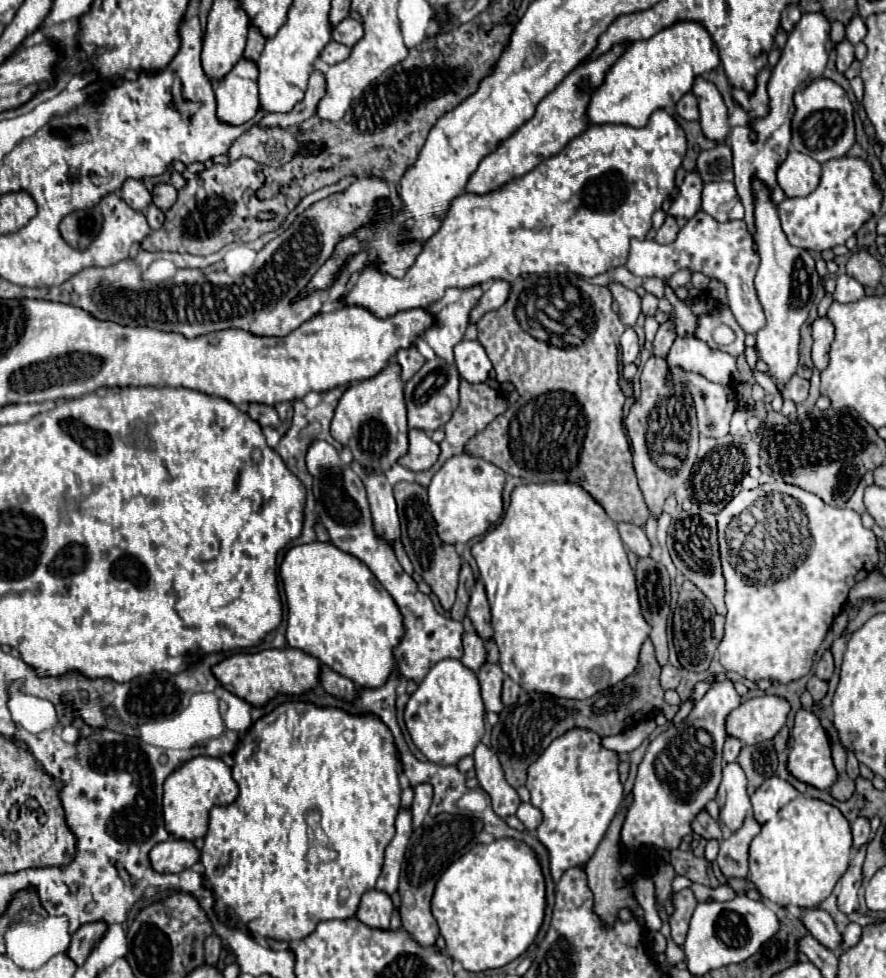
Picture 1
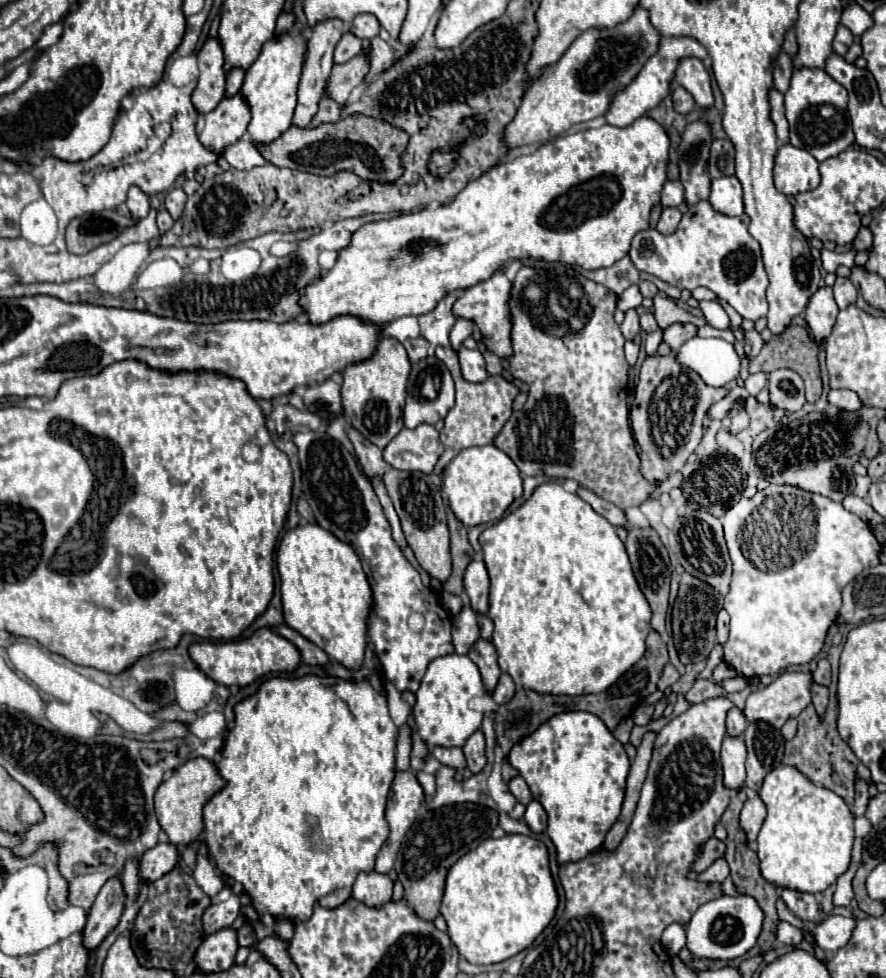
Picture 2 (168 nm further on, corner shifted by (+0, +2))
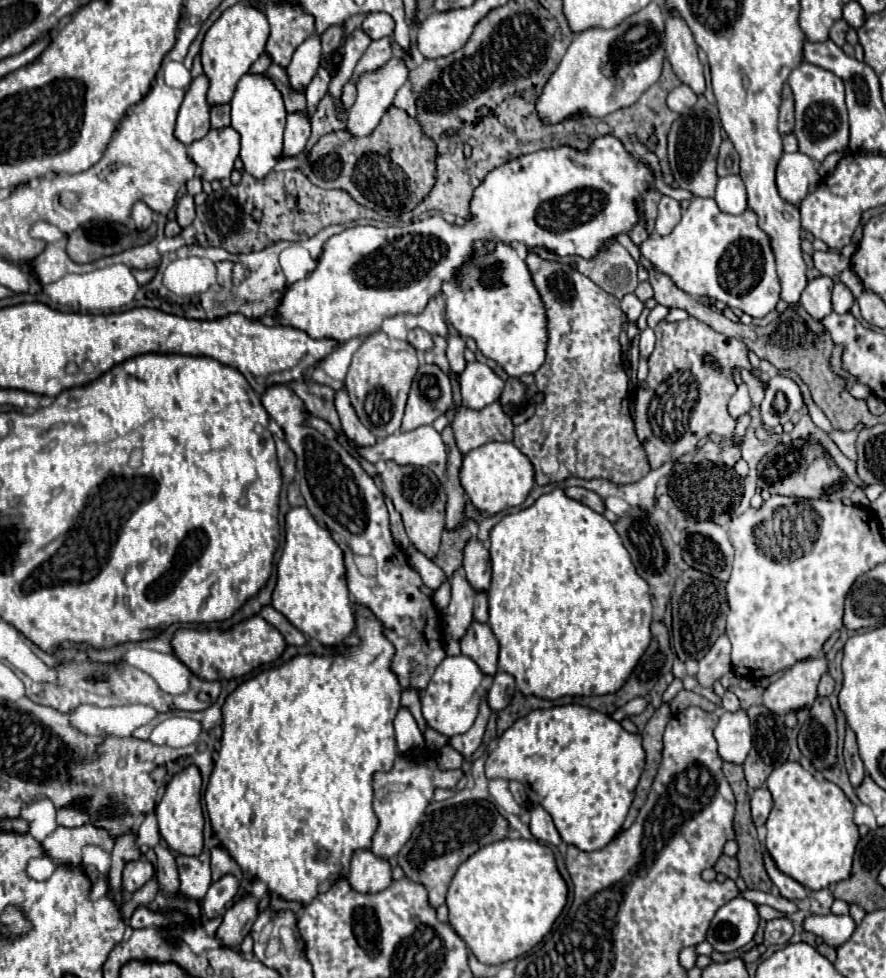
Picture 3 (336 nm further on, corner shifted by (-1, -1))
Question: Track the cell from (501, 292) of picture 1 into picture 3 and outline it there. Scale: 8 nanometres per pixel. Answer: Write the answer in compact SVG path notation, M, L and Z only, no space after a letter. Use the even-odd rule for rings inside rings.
M453 334L447 338L449 346L447 346L447 358L451 364L451 370L461 374L465 368L465 358L463 358L463 350L465 350L465 340L459 334Z

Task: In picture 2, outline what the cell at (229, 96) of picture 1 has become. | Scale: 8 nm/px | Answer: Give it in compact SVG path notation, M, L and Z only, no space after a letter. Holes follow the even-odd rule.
M238 93L230 99L222 99L212 113L204 115L204 125L200 127L198 139L206 149L224 155L224 149L246 133L248 123L250 109L246 109L246 103Z

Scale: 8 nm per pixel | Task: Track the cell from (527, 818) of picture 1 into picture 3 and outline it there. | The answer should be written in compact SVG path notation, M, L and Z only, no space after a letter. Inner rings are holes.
M531 806L529 814L531 814L529 828L531 828L531 834L537 840L553 844L553 846L559 846L563 842L557 828L555 828L555 824L553 824L553 820L551 820L551 816L541 806Z

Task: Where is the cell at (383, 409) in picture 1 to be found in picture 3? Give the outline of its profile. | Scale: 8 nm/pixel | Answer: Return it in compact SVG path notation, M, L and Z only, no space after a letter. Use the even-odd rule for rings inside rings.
M375 332L353 354L345 388L351 398L351 406L357 412L361 424L377 438L387 438L401 428L401 418L411 388L411 380L419 368L417 352L405 340L391 340L385 332Z

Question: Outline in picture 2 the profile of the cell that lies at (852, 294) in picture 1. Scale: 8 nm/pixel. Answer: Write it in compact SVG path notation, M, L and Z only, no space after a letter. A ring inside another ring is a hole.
M846 277L836 279L836 283L834 283L834 299L836 299L840 309L846 309L848 305L852 305L856 301L856 295L858 295L858 291L850 283L850 279L846 279Z

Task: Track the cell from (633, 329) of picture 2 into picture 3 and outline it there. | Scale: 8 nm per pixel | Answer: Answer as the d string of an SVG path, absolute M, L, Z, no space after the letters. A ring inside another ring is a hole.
M625 294L625 298L621 300L621 310L627 314L629 322L637 322L643 312L643 302L635 294Z

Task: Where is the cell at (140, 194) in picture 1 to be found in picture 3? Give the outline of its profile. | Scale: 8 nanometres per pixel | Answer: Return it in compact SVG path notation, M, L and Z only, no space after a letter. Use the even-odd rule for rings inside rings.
M135 202L133 210L131 210L131 218L133 218L137 228L145 230L153 222L153 210L147 208L147 204L143 204L143 202Z

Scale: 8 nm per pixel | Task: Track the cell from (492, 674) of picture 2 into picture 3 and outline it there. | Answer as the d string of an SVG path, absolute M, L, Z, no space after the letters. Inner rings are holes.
M473 622L467 634L461 638L461 652L477 662L483 674L495 676L499 642L495 640L489 624Z

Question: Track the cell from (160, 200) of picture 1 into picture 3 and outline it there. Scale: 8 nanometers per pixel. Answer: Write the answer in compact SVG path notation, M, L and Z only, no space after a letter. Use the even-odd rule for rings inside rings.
M185 194L183 198L179 198L177 202L177 222L181 228L189 226L195 218L195 204L193 204L193 196Z

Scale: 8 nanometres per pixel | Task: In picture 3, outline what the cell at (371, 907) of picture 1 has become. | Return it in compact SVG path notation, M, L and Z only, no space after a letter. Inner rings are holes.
M359 850L353 854L351 874L347 880L357 892L375 894L391 886L391 866L373 852Z

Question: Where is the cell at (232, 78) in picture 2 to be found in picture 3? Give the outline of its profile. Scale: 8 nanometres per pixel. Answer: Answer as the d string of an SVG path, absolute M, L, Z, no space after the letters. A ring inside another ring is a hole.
M215 104L211 108L211 128L223 128L231 124L231 106L229 104Z

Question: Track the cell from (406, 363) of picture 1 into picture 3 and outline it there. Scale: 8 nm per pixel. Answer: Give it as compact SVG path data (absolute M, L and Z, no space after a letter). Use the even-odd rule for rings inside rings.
M415 328L415 330L409 330L407 334L407 342L421 354L425 354L427 350L431 350L433 346L433 340L431 340L431 334L421 330L421 328Z

